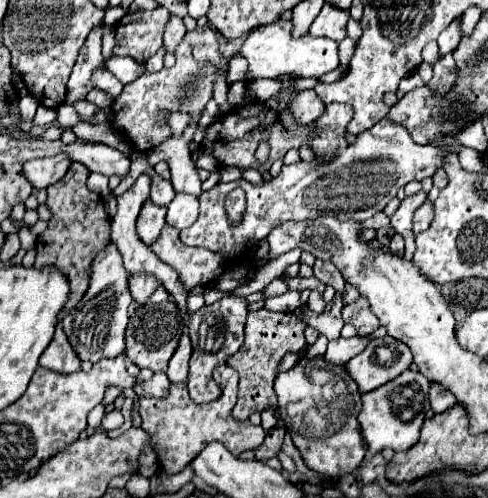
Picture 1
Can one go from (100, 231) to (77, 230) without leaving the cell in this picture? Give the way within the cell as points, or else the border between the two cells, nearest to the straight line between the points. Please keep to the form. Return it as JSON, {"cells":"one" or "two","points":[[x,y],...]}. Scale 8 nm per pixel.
{"cells":"one","points":[[100,227],[85,236]]}

